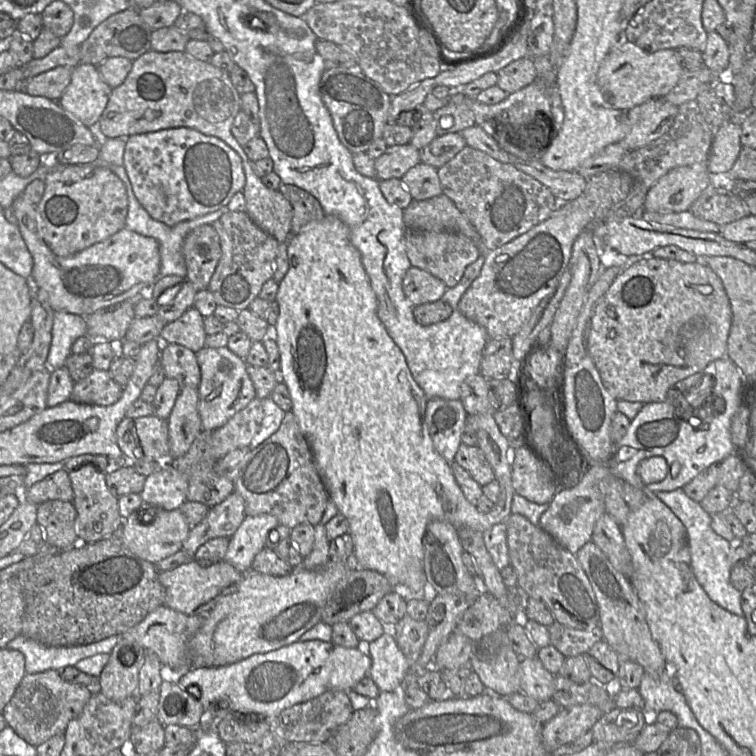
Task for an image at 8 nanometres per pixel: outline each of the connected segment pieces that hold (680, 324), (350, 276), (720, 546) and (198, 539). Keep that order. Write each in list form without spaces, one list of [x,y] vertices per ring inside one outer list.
[[[652,258],[628,265],[615,278],[600,303],[596,306],[592,316],[588,351],[599,372],[604,387],[617,401],[624,400],[644,404],[664,402],[668,390],[677,382],[703,371],[713,361],[727,357],[727,342],[731,325],[732,309],[724,285],[714,271],[703,263],[702,259],[697,259],[695,263],[682,263],[676,260]]]
[[[325,215],[319,221],[310,222],[298,234],[293,236],[288,244],[288,272],[279,283],[276,301],[280,309],[277,323],[274,326],[276,329],[276,342],[281,357],[281,369],[278,376],[288,387],[293,403],[292,412],[310,444],[317,472],[329,494],[329,498],[334,501],[339,513],[344,515],[349,522],[348,533],[353,540],[353,554],[356,557],[357,564],[360,569],[375,570],[383,574],[394,586],[394,591],[401,593],[407,600],[413,598],[425,599],[424,587],[427,583],[427,577],[424,571],[422,539],[428,523],[433,520],[441,520],[451,523],[456,529],[471,527],[477,531],[484,532],[493,525],[505,521],[511,515],[511,504],[515,494],[511,474],[511,445],[501,433],[492,414],[467,416],[466,424],[471,424],[476,431],[478,447],[491,465],[495,479],[500,486],[498,502],[492,511],[482,513],[465,498],[452,473],[451,465],[434,448],[426,420],[428,398],[423,389],[414,380],[402,350],[390,337],[377,315],[378,299],[362,264],[360,252],[351,243],[348,226],[338,217]]]
[[[683,488],[670,492],[659,491],[655,495],[679,518],[687,531],[691,569],[700,586],[713,602],[735,615],[744,617],[741,606],[742,593],[730,582],[731,550],[734,544],[715,533],[710,525],[711,515],[701,507],[700,503],[689,498]]]
[[[233,491],[223,502],[210,507],[207,516],[199,524],[191,527],[182,550],[193,559],[197,549],[207,541],[218,537],[230,538],[245,517],[244,500]]]

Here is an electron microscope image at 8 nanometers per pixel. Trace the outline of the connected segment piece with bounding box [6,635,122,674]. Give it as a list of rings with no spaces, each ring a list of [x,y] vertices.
[[[19,635],[7,644],[6,648],[20,651],[25,657],[25,671],[27,674],[35,674],[47,670],[63,671],[64,668],[75,666],[79,661],[92,657],[96,654],[110,654],[114,646],[122,638],[122,635],[112,635],[101,641],[74,647],[51,647],[40,644],[39,642]]]

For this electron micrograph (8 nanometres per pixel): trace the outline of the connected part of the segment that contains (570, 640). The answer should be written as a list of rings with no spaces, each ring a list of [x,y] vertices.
[[[558,621],[548,627],[550,644],[565,657],[573,657],[587,652],[596,642],[603,640],[600,625],[592,630],[578,630],[567,627]]]

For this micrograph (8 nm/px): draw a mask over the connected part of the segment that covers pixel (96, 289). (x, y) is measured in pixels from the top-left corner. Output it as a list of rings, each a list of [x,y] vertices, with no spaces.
[[[22,195],[12,204],[21,235],[33,257],[31,277],[35,282],[34,297],[48,303],[54,312],[86,317],[123,301],[135,303],[159,278],[159,243],[127,228],[72,256],[57,256],[44,241],[41,215],[36,206]]]

